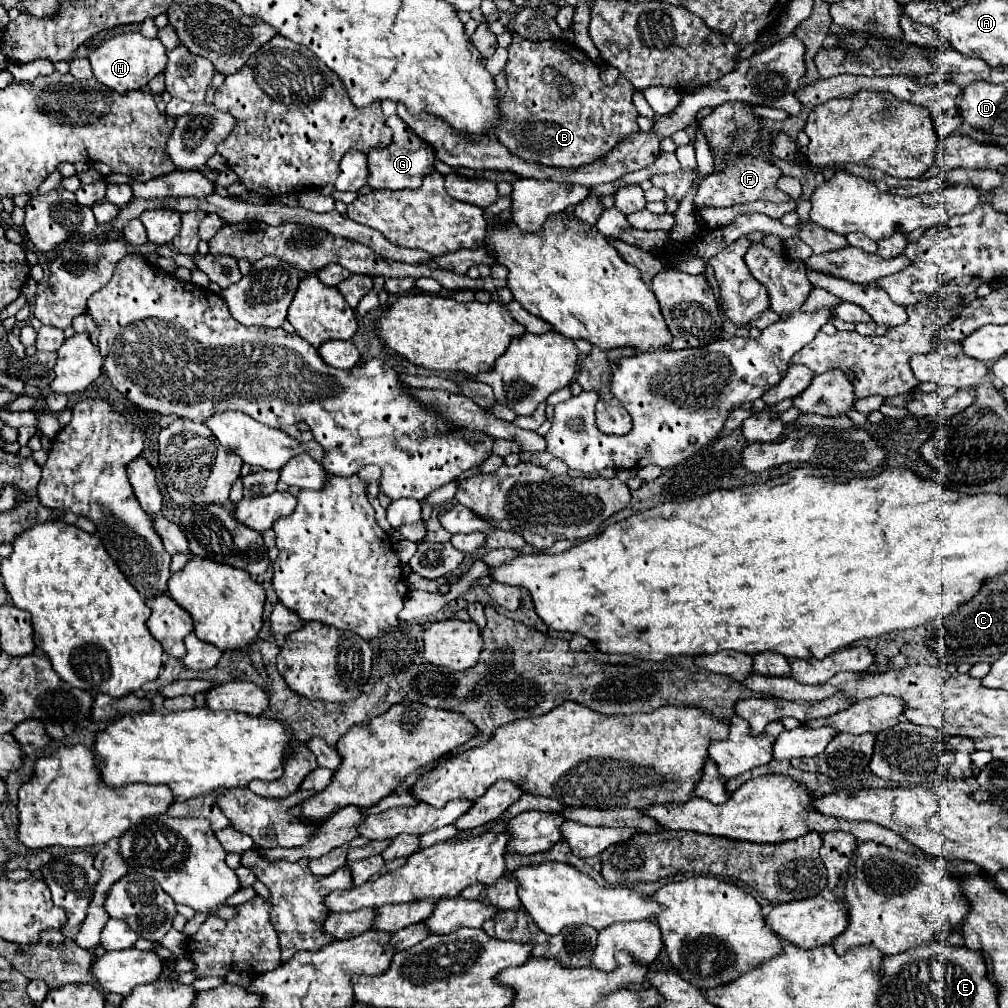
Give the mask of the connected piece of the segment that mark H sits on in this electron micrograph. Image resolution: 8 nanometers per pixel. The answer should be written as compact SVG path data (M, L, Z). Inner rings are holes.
M124 33L124 35L112 37L112 39L104 41L100 47L96 47L88 55L88 61L90 61L92 73L98 79L98 83L124 95L126 91L146 87L154 75L164 71L168 59L166 59L166 47L160 43L160 39L148 39L140 33Z

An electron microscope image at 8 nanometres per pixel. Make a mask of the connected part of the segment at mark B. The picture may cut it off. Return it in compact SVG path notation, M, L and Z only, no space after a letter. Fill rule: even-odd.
M516 33L512 37L514 41L508 47L510 55L506 63L508 91L500 103L502 113L500 113L500 123L496 125L496 137L514 155L518 155L524 161L534 161L548 167L582 167L598 159L604 159L608 151L612 151L622 139L626 139L626 135L638 133L638 123L636 123L638 113L632 105L634 87L630 87L630 81L618 77L614 85L606 85L600 79L600 67L572 43L528 41ZM540 67L552 67L556 73L564 75L570 81L570 85L576 87L574 95L562 97L556 85L550 85L544 79L540 79Z

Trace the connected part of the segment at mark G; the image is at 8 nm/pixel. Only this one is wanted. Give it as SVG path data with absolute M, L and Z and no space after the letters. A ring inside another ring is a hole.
M398 115L388 117L386 125L392 129L394 139L392 139L392 145L386 147L386 151L370 151L368 185L372 189L390 189L390 191L418 189L422 185L422 179L430 171L434 171L434 157L430 155L430 151L426 151L426 147L422 147L422 143L418 143L418 139L414 139L414 135L410 135L410 131L406 131L406 123L402 123L402 119Z

